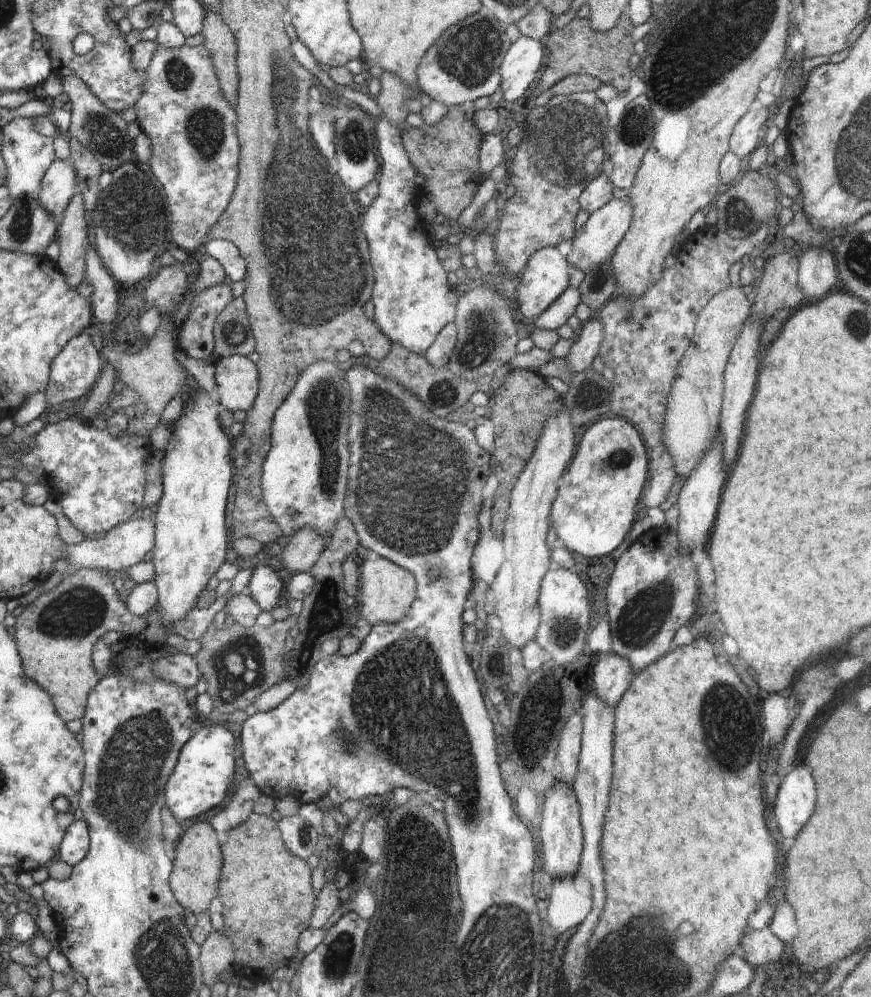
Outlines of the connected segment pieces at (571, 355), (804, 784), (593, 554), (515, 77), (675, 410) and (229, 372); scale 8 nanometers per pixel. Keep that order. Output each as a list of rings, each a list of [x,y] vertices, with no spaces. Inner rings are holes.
[[[597,314],[581,324],[579,338],[573,342],[565,360],[573,373],[583,373],[592,368],[592,361],[598,355],[598,347],[603,339],[603,324]]]
[[[792,766],[781,779],[773,805],[780,834],[796,836],[816,806],[816,784],[812,774],[802,766]]]
[[[622,417],[604,418],[592,424],[582,436],[580,445],[576,447],[568,469],[560,478],[557,487],[558,496],[551,506],[550,524],[557,534],[560,546],[572,552],[578,552],[586,558],[600,558],[618,548],[629,534],[631,527],[638,519],[636,514],[642,488],[647,484],[648,465],[647,448],[643,437],[635,426]]]
[[[522,35],[511,43],[504,55],[500,74],[503,103],[516,102],[531,88],[540,66],[545,60],[545,50],[541,42]]]
[[[730,285],[717,292],[695,322],[695,335],[680,359],[673,380],[663,424],[663,441],[673,458],[677,475],[687,477],[701,461],[719,430],[725,366],[744,321],[752,312],[752,302],[741,286]]]
[[[244,355],[214,359],[220,404],[229,411],[248,412],[258,394],[259,370]]]

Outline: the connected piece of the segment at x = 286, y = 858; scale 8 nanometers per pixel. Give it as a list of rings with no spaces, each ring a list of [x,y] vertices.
[[[254,811],[236,827],[227,830],[227,837],[220,843],[223,854],[219,899],[223,904],[223,933],[232,941],[235,962],[244,964],[252,971],[272,974],[280,968],[291,967],[290,961],[299,957],[297,940],[310,927],[311,916],[316,907],[312,891],[312,868],[307,861],[294,856],[279,834],[278,822],[270,816]]]

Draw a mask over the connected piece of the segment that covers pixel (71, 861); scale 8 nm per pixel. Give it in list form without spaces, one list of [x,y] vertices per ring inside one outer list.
[[[83,820],[74,821],[67,826],[57,858],[73,867],[78,864],[89,851],[89,830]]]

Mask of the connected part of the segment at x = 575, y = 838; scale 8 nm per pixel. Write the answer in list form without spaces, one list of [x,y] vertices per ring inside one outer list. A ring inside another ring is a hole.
[[[555,781],[546,790],[543,807],[539,839],[542,842],[543,866],[547,872],[547,880],[578,874],[581,854],[583,853],[583,828],[579,802],[573,786]]]

